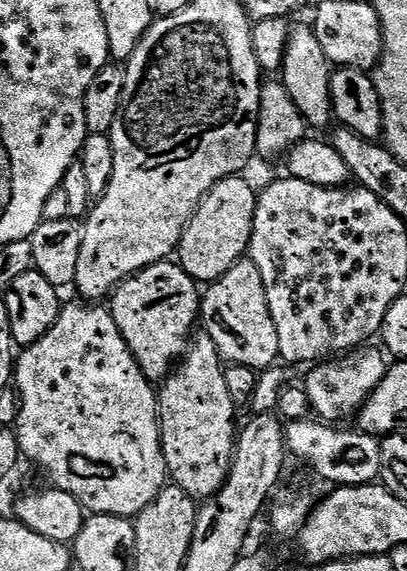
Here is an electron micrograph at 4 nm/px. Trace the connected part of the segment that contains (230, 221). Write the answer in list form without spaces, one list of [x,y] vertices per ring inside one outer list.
[[[245,176],[224,178],[205,194],[192,220],[181,237],[179,265],[191,275],[194,282],[217,282],[237,262],[248,255],[251,232],[255,224],[258,191],[253,190]]]

